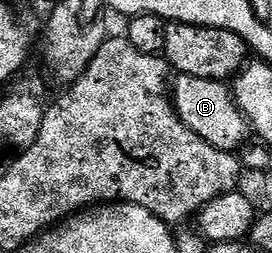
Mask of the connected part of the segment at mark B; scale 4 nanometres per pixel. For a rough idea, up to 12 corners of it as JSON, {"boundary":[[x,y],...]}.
{"boundary":[[177,75],[177,118],[210,146],[245,147],[250,129],[227,83]]}

